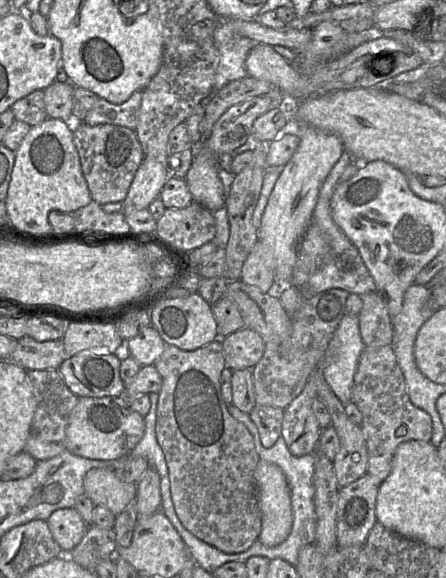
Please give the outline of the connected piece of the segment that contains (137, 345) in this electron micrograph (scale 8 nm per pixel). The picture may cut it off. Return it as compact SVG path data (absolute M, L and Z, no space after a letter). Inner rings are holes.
M152 325L145 327L140 334L127 341L128 354L141 366L154 365L166 345Z

